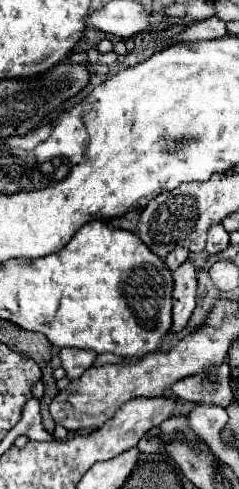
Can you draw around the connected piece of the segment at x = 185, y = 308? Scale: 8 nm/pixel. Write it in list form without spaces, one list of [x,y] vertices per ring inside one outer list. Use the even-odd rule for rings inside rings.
[[[186,260],[178,270],[172,272],[174,278],[174,308],[172,308],[172,332],[180,332],[196,306],[196,266]]]

